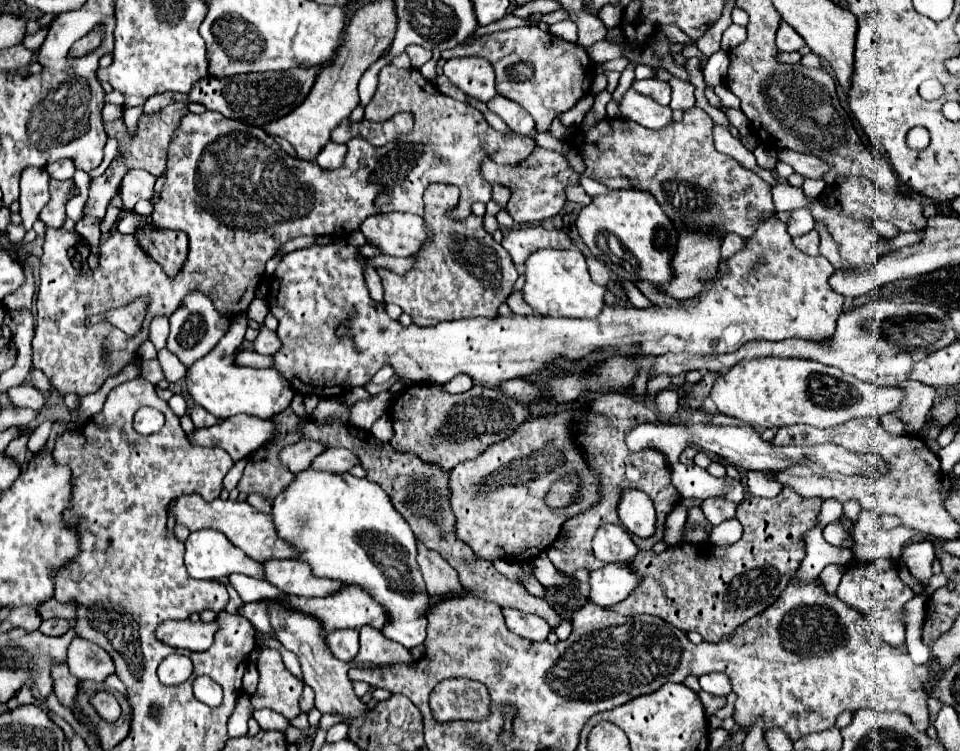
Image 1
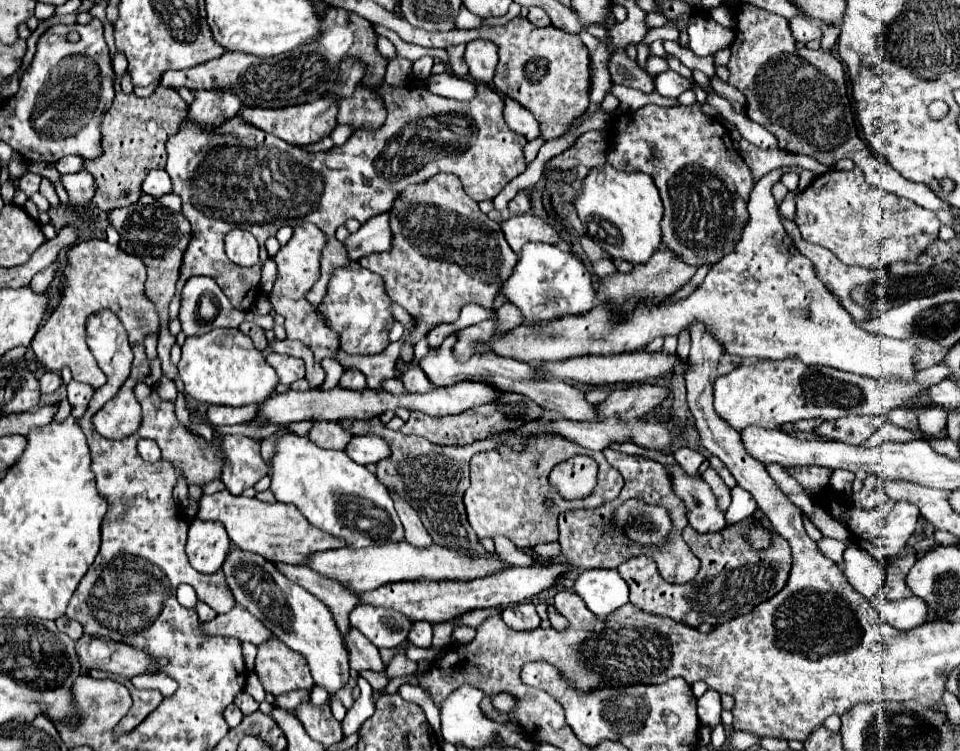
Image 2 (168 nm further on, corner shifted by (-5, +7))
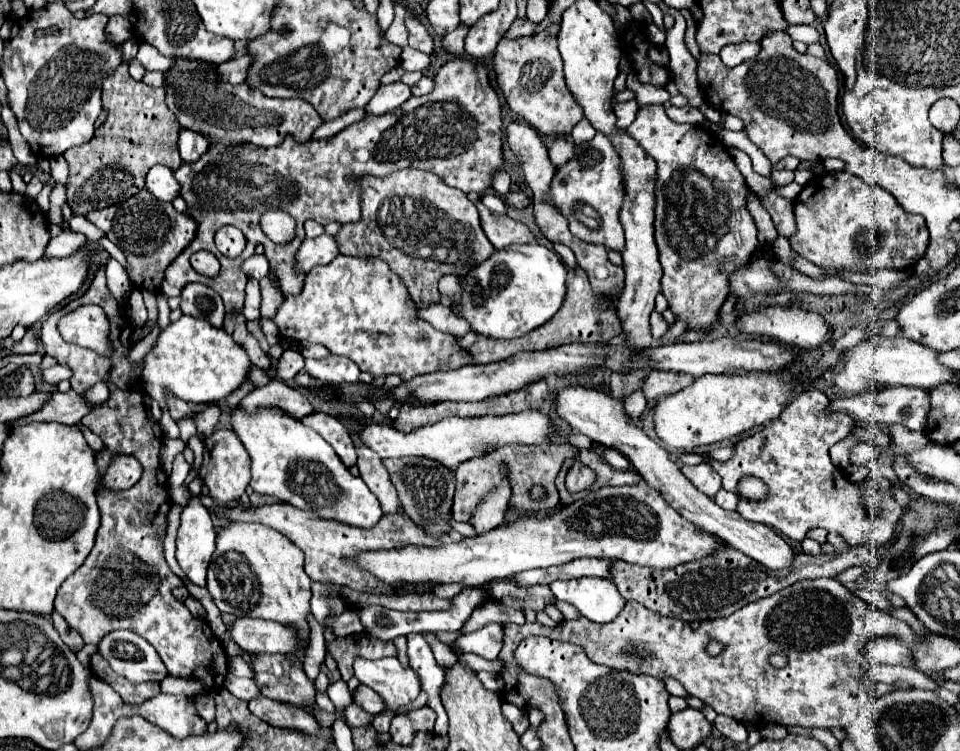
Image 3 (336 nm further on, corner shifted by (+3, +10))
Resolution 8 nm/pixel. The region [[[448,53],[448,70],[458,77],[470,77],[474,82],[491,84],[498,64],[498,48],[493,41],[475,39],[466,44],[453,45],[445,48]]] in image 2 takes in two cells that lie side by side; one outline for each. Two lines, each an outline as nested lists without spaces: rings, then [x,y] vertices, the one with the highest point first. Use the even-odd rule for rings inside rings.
[[[475,39],[466,43],[464,58],[469,68],[470,79],[474,82],[492,83],[498,64],[498,48],[493,41]]]
[[[466,44],[453,45],[445,48],[448,53],[448,70],[458,77],[468,77],[469,68],[464,58]]]

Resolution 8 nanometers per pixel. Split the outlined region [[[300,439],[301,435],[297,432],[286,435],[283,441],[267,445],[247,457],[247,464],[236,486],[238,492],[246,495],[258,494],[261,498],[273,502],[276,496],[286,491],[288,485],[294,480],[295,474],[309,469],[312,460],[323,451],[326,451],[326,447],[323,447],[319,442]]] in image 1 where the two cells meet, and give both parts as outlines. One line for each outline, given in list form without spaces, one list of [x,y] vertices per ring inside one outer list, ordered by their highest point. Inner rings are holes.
[[[297,432],[286,435],[283,441],[267,445],[247,457],[247,464],[236,486],[238,492],[246,495],[258,494],[273,502],[276,496],[286,491],[295,474],[281,466],[279,452],[281,448],[299,442],[300,439],[301,435]]]
[[[300,440],[281,448],[279,463],[292,474],[298,474],[298,472],[309,469],[312,460],[323,451],[326,451],[326,447],[319,442]]]

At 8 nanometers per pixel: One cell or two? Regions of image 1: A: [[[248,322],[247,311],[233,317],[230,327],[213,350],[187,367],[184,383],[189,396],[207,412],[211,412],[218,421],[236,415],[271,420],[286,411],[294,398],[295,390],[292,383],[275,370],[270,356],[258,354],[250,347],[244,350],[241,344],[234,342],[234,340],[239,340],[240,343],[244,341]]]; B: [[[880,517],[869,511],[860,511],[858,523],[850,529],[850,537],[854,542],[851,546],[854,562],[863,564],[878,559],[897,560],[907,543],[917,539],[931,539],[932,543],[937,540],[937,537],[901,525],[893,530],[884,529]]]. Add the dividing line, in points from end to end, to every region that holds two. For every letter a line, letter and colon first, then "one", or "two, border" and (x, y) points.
A: two, border (240, 346), (234, 354), (234, 362), (237, 365), (272, 367)
B: one

